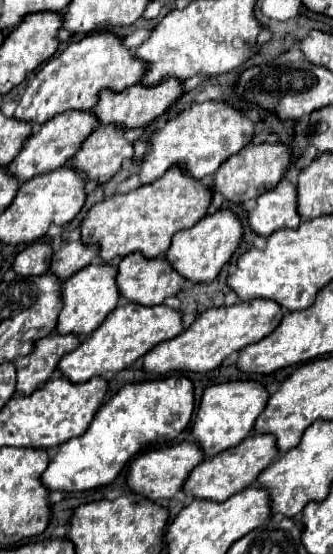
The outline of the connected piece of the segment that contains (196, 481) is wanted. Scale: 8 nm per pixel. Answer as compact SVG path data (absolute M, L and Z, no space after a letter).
M247 435L239 445L223 451L221 455L215 455L211 459L201 461L185 479L183 491L191 493L193 499L205 499L205 501L225 501L231 495L247 489L257 475L271 465L271 461L277 457L277 445L273 435Z

